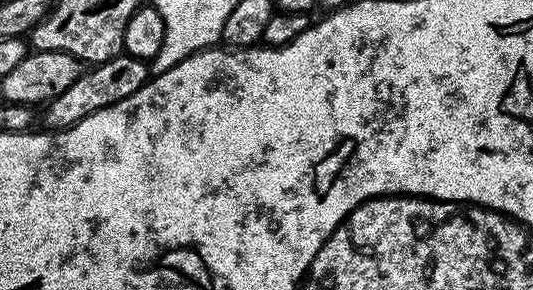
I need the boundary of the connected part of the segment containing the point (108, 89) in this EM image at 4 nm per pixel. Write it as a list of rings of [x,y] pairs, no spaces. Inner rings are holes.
[[[120,54],[105,62],[88,67],[58,98],[50,101],[42,109],[41,124],[52,132],[63,132],[69,126],[77,126],[81,118],[89,118],[89,114],[97,114],[97,110],[105,110],[105,106],[113,106],[113,102],[121,102],[121,98],[129,98],[141,90],[141,86],[149,79],[148,61]]]

